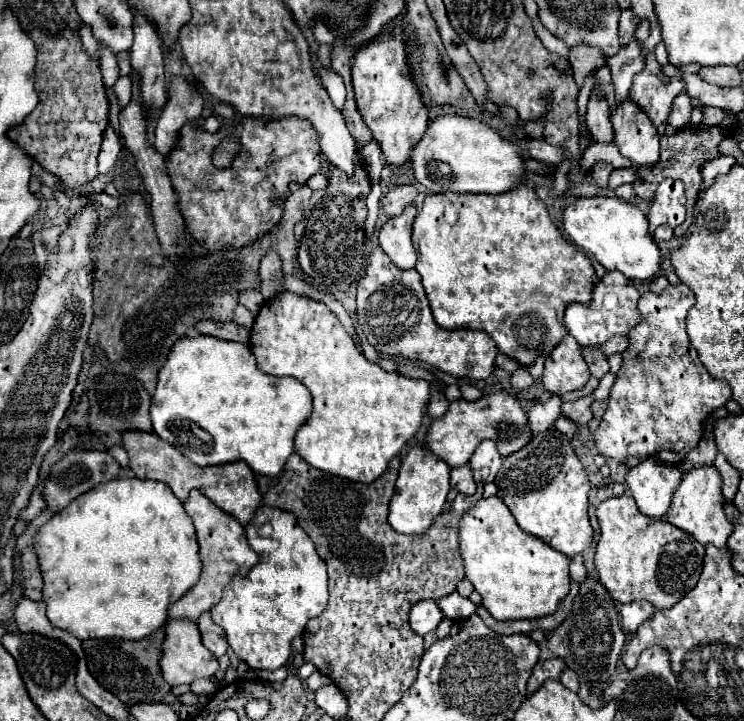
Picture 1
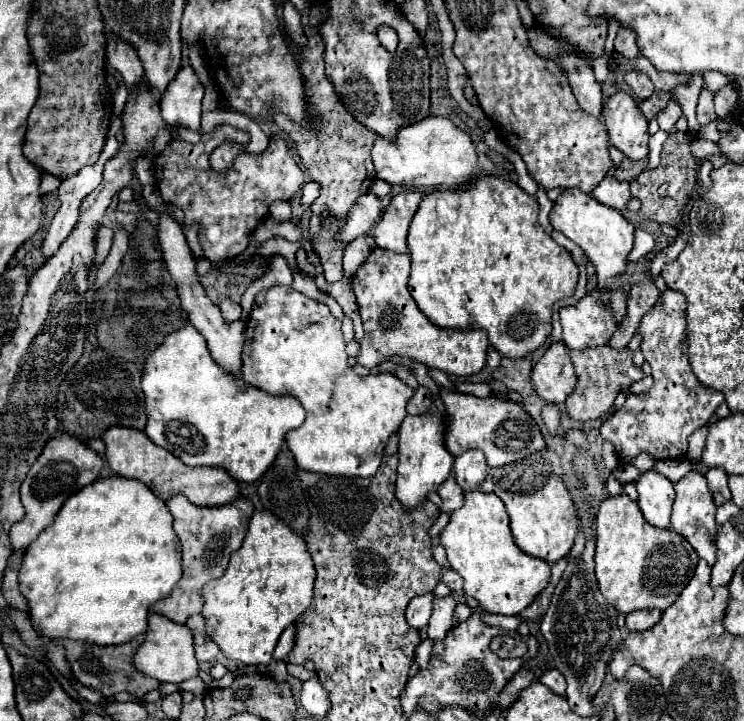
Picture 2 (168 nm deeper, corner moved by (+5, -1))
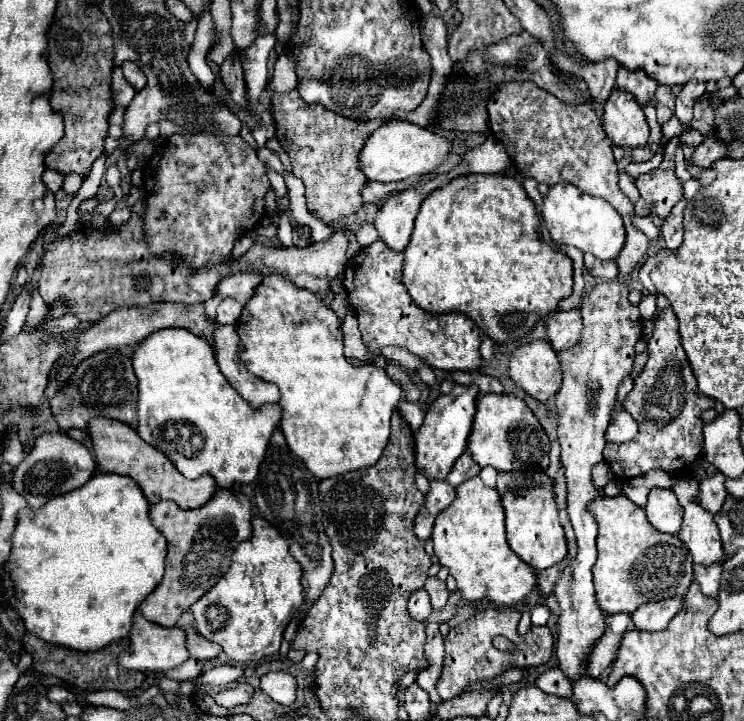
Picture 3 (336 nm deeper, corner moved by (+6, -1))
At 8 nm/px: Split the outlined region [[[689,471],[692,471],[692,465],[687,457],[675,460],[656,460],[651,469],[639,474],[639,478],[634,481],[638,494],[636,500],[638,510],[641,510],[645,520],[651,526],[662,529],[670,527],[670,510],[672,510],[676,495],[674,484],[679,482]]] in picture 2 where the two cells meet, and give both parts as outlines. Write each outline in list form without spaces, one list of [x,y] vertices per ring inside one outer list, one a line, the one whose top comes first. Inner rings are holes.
[[[687,457],[675,460],[656,460],[651,470],[655,470],[663,476],[667,476],[674,484],[692,471],[692,465]]]
[[[655,470],[639,474],[634,481],[637,490],[636,504],[645,520],[655,528],[670,527],[670,510],[675,499],[674,483]]]

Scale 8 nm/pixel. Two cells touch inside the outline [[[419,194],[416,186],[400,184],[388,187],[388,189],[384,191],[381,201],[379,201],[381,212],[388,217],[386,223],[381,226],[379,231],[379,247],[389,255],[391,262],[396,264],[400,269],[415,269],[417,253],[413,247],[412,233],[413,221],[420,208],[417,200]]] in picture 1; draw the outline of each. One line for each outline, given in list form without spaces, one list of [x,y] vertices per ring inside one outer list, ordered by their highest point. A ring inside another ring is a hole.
[[[400,184],[388,187],[379,201],[380,210],[388,218],[398,216],[408,205],[418,203],[419,194],[417,187],[413,185]]]
[[[418,203],[408,205],[402,214],[388,218],[379,231],[379,247],[400,269],[415,269],[417,253],[413,247],[412,233],[419,208]]]

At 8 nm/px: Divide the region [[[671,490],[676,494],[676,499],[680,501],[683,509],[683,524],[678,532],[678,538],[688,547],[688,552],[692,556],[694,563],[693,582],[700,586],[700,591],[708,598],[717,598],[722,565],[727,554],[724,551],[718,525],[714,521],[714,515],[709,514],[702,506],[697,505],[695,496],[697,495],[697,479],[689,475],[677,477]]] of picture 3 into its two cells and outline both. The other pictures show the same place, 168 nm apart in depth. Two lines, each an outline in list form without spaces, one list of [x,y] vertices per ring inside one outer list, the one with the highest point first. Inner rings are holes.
[[[689,475],[677,477],[671,490],[676,494],[676,499],[680,501],[683,509],[683,524],[678,532],[678,538],[688,547],[688,552],[692,556],[694,566],[709,568],[716,563],[723,563],[727,557],[724,551],[718,525],[714,521],[714,515],[709,514],[702,506],[697,505],[695,496],[697,495],[697,479]]]
[[[716,563],[709,566],[709,568],[701,566],[693,567],[693,582],[700,586],[700,591],[704,596],[708,596],[708,598],[717,598],[720,577],[722,574],[722,565],[723,563]]]

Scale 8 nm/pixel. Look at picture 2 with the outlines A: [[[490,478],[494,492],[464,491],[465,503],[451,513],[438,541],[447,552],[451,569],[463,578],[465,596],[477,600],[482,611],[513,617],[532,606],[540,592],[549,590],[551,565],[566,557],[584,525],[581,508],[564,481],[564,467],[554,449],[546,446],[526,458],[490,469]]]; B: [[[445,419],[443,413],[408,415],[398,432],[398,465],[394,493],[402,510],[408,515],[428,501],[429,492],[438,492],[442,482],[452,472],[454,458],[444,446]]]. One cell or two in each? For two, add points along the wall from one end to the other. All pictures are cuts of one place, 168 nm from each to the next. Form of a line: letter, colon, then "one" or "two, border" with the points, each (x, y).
A: two, border (494, 492), (502, 501), (507, 513), (514, 543), (522, 551), (551, 564)
B: one

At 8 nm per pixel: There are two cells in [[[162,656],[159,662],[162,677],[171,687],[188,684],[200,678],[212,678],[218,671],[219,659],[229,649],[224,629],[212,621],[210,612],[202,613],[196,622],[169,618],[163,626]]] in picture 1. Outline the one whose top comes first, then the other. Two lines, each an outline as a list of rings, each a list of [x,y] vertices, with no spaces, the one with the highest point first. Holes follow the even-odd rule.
[[[210,612],[202,613],[202,616],[197,619],[196,624],[200,630],[204,647],[206,647],[208,651],[211,651],[216,658],[221,658],[223,655],[226,655],[229,645],[226,641],[224,629],[212,621]]]
[[[169,618],[163,626],[162,656],[159,662],[162,677],[171,687],[188,684],[200,678],[212,678],[218,671],[219,659],[204,647],[200,630],[194,621]]]

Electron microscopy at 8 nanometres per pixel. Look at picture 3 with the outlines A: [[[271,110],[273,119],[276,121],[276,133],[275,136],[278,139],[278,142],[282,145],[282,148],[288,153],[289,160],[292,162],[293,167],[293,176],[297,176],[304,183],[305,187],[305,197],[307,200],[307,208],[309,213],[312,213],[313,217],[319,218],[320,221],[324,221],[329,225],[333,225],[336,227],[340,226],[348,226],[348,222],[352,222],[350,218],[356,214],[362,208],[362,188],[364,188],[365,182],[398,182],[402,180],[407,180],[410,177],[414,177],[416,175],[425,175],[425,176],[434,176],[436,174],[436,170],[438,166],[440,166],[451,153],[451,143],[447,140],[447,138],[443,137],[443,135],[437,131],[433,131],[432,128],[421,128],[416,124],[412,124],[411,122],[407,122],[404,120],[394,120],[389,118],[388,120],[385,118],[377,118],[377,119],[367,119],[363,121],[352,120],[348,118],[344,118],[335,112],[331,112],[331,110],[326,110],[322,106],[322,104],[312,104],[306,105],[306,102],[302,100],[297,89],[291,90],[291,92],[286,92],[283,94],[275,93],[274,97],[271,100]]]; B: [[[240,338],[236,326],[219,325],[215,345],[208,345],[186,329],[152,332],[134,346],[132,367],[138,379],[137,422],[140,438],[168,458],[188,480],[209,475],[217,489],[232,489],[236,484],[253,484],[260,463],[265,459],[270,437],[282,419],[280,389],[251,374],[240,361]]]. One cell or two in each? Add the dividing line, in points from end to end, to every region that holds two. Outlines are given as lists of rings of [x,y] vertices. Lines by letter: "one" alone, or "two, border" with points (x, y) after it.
A: two, border (388, 120), (365, 140), (359, 150), (357, 156), (358, 167), (367, 180)
B: two, border (214, 346), (214, 357), (219, 371), (251, 407), (259, 408), (264, 404), (278, 405)

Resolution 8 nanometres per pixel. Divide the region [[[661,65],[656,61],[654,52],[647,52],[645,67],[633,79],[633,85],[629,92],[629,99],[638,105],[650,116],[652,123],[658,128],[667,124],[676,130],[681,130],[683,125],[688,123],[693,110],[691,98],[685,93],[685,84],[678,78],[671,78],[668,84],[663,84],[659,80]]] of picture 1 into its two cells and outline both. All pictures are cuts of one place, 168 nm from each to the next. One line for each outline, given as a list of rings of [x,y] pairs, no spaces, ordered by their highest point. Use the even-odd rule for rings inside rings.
[[[647,52],[645,67],[633,79],[629,99],[650,116],[652,123],[658,128],[667,124],[670,108],[674,98],[685,91],[685,84],[678,78],[671,78],[668,84],[659,80],[661,65],[656,61],[654,52]]]
[[[681,91],[673,100],[669,116],[666,118],[667,126],[681,130],[681,127],[691,118],[692,110],[693,103],[691,103],[690,96],[685,91]]]

